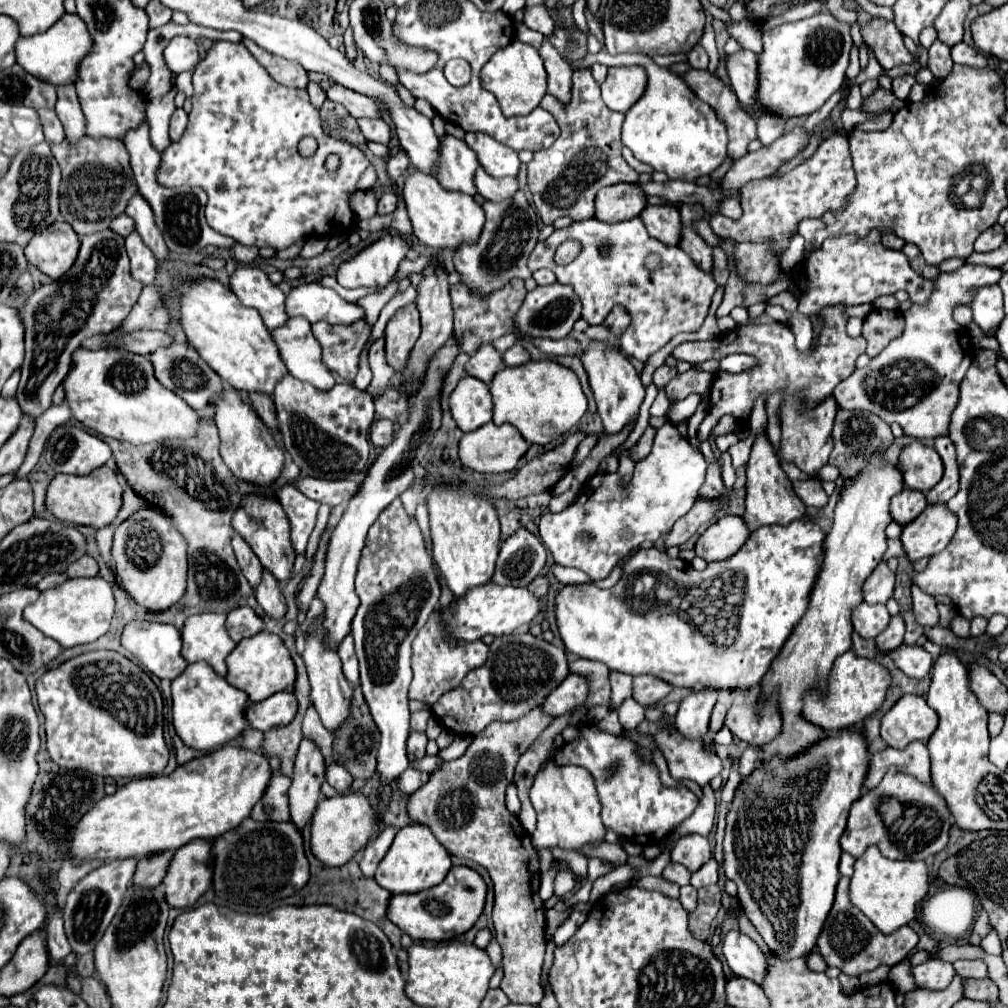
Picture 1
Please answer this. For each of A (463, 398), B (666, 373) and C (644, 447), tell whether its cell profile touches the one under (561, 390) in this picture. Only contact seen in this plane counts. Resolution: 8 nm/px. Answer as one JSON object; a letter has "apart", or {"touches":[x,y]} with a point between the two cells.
{"A":{"touches":[491,400]},"B":"apart","C":"apart"}

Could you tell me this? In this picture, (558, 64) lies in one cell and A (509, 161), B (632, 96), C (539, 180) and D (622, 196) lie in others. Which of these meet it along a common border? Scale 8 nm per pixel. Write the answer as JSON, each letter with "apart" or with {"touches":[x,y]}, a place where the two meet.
{"A":"apart","B":"apart","C":{"touches":[570,93]},"D":"apart"}

